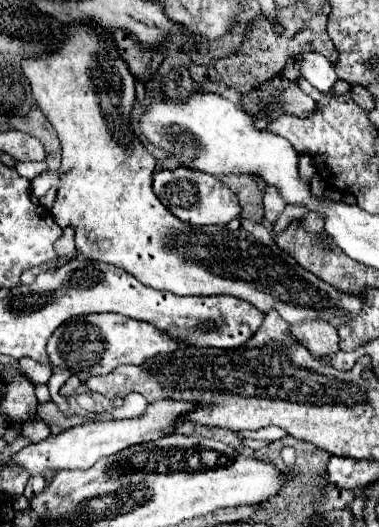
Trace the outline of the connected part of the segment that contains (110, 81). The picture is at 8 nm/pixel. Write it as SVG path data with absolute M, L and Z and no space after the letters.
M75 22L75 24L63 24L65 26L65 44L61 48L57 48L57 52L49 52L49 56L39 56L37 60L23 60L21 62L21 68L25 72L25 76L29 78L31 82L31 90L33 90L33 98L37 102L37 106L45 112L45 116L49 118L49 122L53 124L53 128L57 130L57 136L61 140L61 146L63 146L63 164L61 164L61 170L57 174L41 174L37 176L35 180L31 180L31 190L37 198L41 198L51 186L57 186L59 194L57 194L57 200L55 204L51 206L51 214L53 218L57 220L57 224L61 228L65 226L71 226L75 228L75 244L77 244L77 250L91 258L91 260L97 260L97 262L105 262L105 264L113 264L113 266L119 266L123 268L125 272L129 272L131 276L135 276L137 280L141 280L145 286L151 286L151 288L157 288L157 290L167 290L167 292L173 292L177 296L215 296L215 294L229 294L229 296L237 296L241 300L247 300L251 302L253 306L257 306L261 312L269 312L269 310L277 310L281 314L281 318L289 324L299 324L303 320L325 320L329 324L333 324L335 328L339 328L339 324L347 324L351 318L357 316L357 312L361 310L361 298L357 296L351 296L351 294L339 294L331 284L323 282L321 278L317 278L315 274L311 274L309 270L301 268L285 250L277 248L277 244L273 242L273 236L271 236L271 230L265 228L263 224L257 224L257 222L251 222L251 220L245 220L245 218L235 218L231 220L229 224L225 226L191 226L191 224L185 224L181 220L177 220L163 204L161 200L157 200L155 192L153 192L153 172L157 170L155 166L155 158L147 152L147 148L139 142L139 138L133 134L131 130L131 124L129 124L129 116L131 116L131 110L133 110L133 100L135 100L135 78L131 76L129 72L129 66L125 64L125 60L121 58L121 54L117 52L113 40L109 38L109 34L105 30L101 30L101 34L97 32L97 28L93 28L91 24L87 22Z

